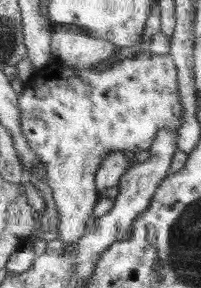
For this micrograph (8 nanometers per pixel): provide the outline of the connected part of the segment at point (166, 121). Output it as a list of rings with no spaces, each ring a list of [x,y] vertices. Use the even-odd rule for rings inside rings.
[[[145,50],[131,58],[120,60],[104,71],[72,67],[61,63],[57,58],[54,58],[52,66],[58,66],[58,69],[44,69],[46,77],[52,77],[56,81],[54,91],[48,91],[44,95],[50,99],[18,97],[20,132],[46,168],[45,181],[52,189],[56,209],[59,211],[57,239],[62,241],[64,250],[69,251],[84,236],[86,227],[92,222],[93,209],[98,199],[95,174],[106,155],[125,149],[134,154],[148,150],[162,129],[178,131],[182,127],[184,110],[182,97],[178,96],[177,69],[169,53],[158,55]]]

